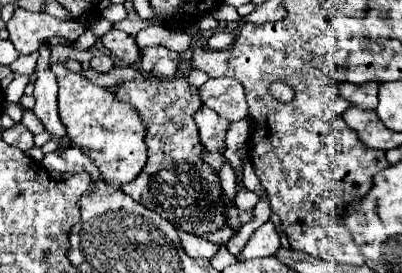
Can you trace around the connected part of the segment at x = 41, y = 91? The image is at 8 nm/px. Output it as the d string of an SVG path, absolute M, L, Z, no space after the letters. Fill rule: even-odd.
M46 46L40 48L40 58L38 58L38 66L36 66L36 88L34 88L34 98L36 98L36 106L34 106L34 114L38 116L38 120L44 124L44 128L52 134L54 140L62 140L60 144L60 152L70 148L66 130L58 118L58 104L56 104L56 78L50 70L50 50Z

